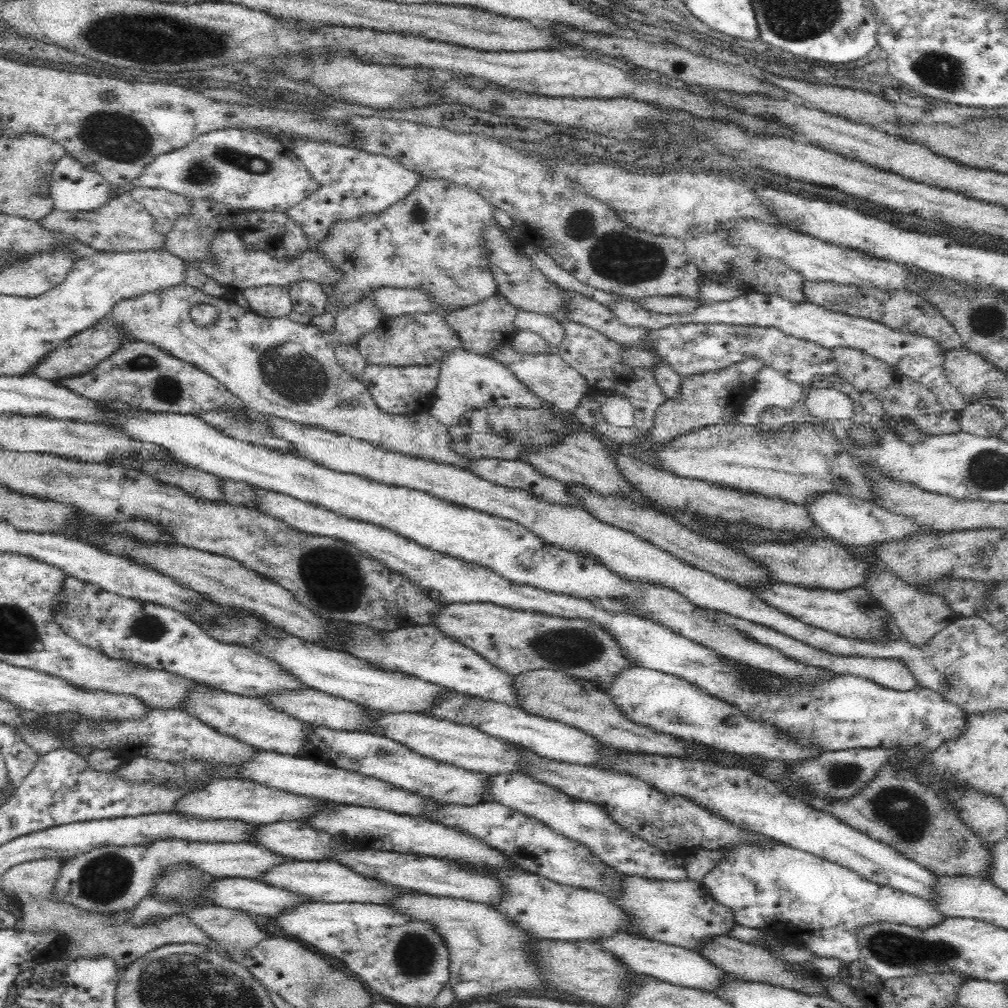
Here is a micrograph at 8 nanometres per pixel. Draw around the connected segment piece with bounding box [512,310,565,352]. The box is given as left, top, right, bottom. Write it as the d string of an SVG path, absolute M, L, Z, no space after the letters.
M518 310L514 316L512 331L514 334L518 331L530 331L540 336L544 343L548 343L548 348L552 349L552 352L558 348L565 335L560 321L552 315L524 310Z

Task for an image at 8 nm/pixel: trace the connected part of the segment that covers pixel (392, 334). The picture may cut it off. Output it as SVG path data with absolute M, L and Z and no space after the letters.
M417 312L381 318L376 328L356 340L355 347L367 364L436 365L444 352L448 354L461 346L458 335L444 321L444 315Z

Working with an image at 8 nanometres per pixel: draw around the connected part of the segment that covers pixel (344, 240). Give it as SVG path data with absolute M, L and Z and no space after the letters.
M424 177L402 200L388 204L382 212L364 212L352 220L336 220L328 228L328 234L313 247L320 258L340 273L336 284L320 284L326 295L325 312L338 316L346 307L360 302L371 290L382 287L423 288L431 298L438 299L439 306L450 312L494 296L497 284L483 237L485 228L494 220L493 207L479 192L451 180Z

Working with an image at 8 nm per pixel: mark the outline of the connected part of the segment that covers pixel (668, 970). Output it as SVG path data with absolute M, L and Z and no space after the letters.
M620 932L616 933L616 936L612 936L612 938L608 938L608 940L598 944L604 951L616 955L634 973L679 986L683 989L697 989L716 995L716 992L722 986L726 986L726 982L728 982L730 977L723 968L718 968L714 963L702 957L700 953L692 952L686 948L663 944L656 940L635 938L635 936L629 936L628 933Z

